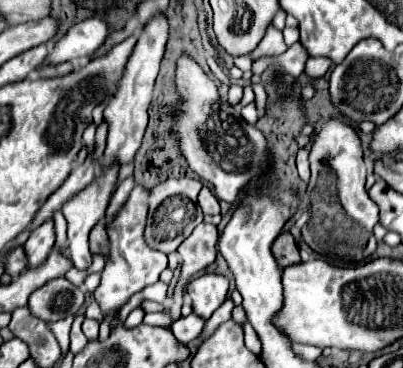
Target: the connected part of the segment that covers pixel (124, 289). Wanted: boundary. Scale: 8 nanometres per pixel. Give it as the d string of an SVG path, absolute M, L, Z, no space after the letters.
M135 186L131 196L129 196L129 200L121 208L121 212L117 214L113 224L107 228L107 234L109 234L109 240L111 240L109 258L107 258L105 268L101 272L101 284L93 292L95 300L99 302L99 306L103 310L103 314L109 312L111 308L119 310L135 292L143 290L149 284L155 284L159 280L159 274L167 268L167 256L147 248L143 236L141 236L141 240L137 236L137 232L143 234L143 228L145 228L145 220L147 220L147 196L149 196L147 190Z

